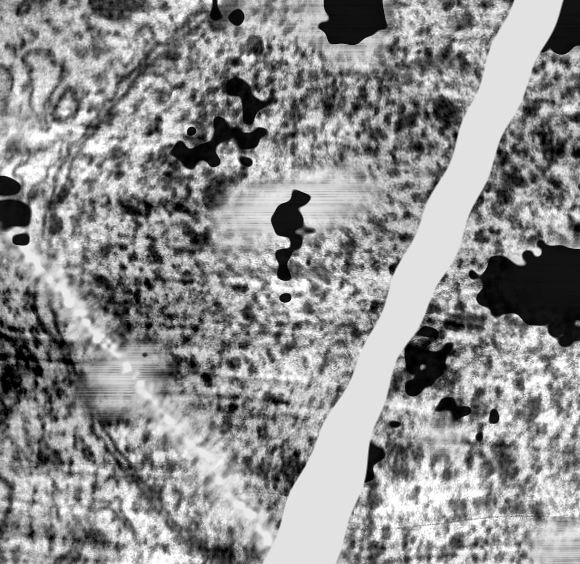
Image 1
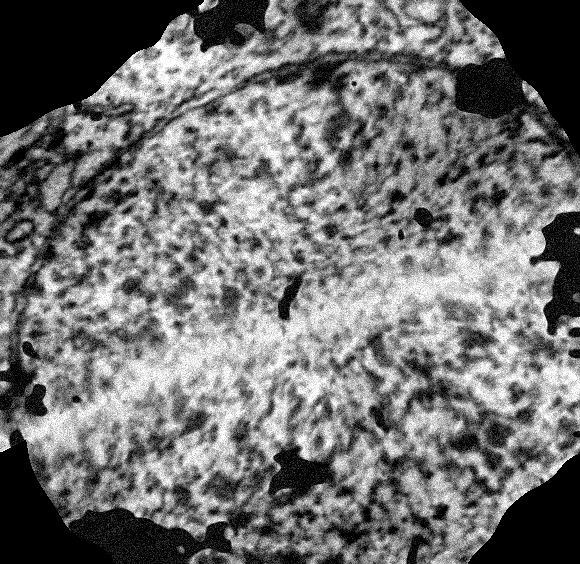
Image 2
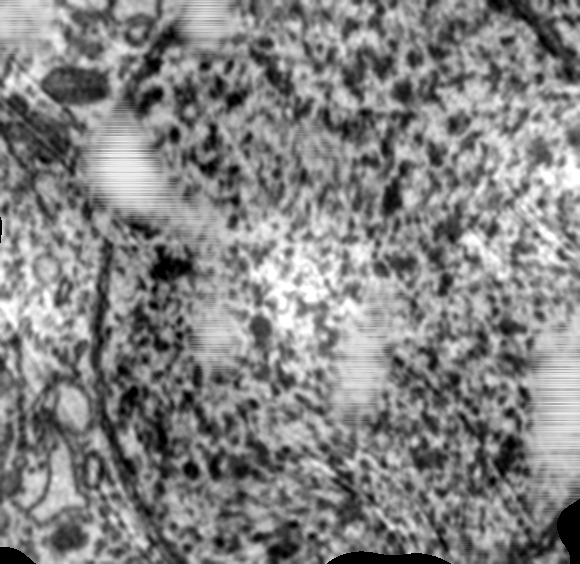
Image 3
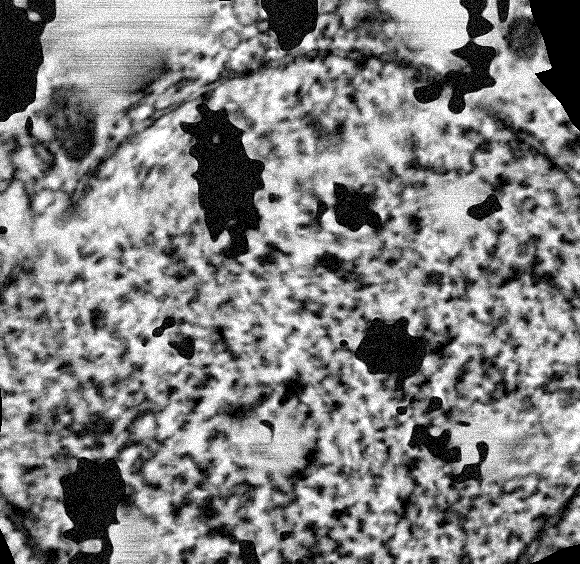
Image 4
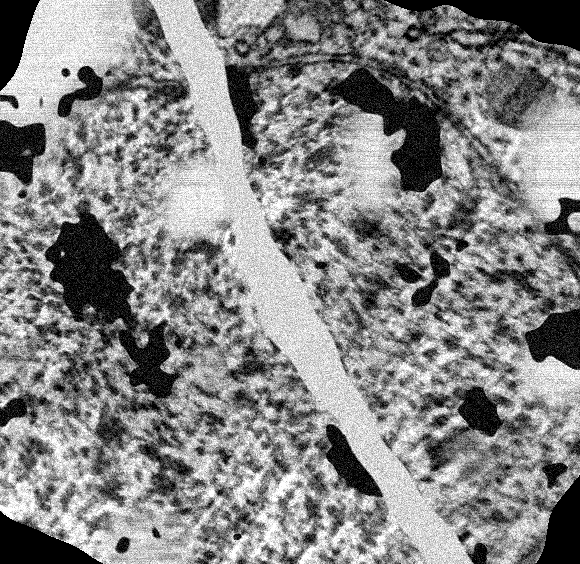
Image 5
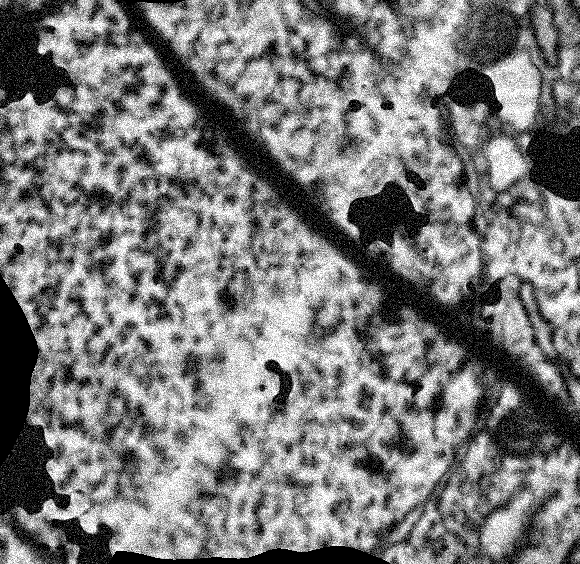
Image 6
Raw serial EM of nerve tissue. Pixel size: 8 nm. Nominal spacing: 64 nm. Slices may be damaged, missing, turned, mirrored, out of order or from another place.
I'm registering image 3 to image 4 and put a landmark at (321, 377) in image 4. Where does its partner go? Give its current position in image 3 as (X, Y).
(371, 295)

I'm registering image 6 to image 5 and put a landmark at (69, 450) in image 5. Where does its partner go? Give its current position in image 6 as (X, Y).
(71, 173)

